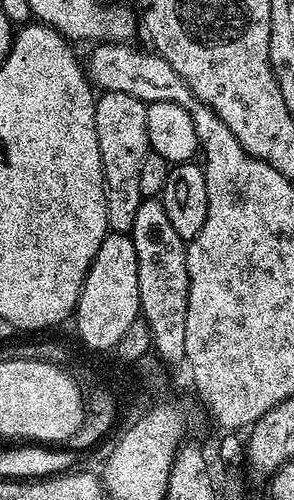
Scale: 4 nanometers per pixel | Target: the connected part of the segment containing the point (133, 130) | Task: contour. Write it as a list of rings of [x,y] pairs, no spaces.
[[[112,90],[95,99],[95,123],[103,161],[103,186],[107,189],[107,228],[113,234],[130,234],[137,208],[143,203],[141,164],[150,151],[145,128],[146,105],[125,92]]]

